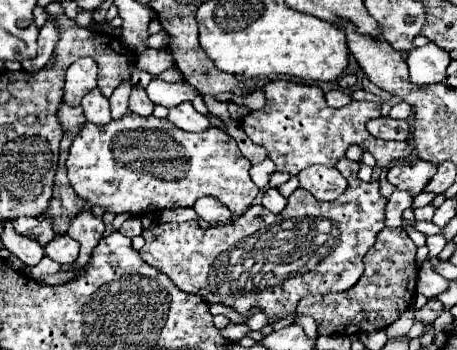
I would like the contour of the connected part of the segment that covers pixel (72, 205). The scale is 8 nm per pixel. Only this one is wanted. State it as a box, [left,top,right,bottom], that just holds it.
[44,188,90,234]

